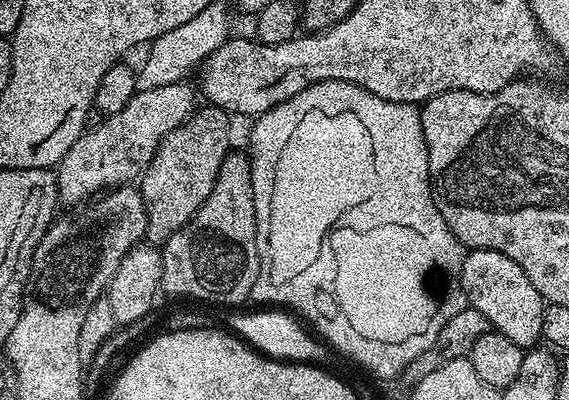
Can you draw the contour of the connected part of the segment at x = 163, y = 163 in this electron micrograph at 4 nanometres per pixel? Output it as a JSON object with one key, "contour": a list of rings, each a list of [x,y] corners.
{"contour":[[[207,103],[204,106],[204,109],[203,106],[196,108],[188,121],[163,137],[138,182],[137,188],[147,212],[145,237],[152,246],[162,247],[176,231],[189,224],[193,215],[197,215],[205,199],[209,199],[213,183],[217,183],[225,155],[232,152],[232,118],[215,105]]]}

